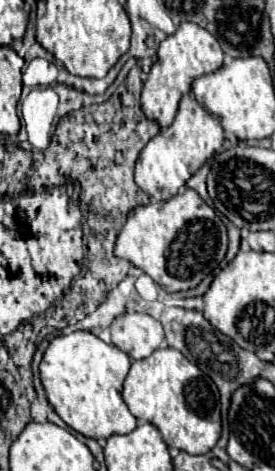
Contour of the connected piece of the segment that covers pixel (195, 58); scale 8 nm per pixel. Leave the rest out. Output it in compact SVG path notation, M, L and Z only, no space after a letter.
M181 23L177 31L165 37L157 49L157 61L149 71L149 79L141 91L141 107L147 119L159 123L161 129L167 129L179 109L179 101L183 95L191 93L191 85L201 75L209 75L223 67L223 51L219 41L199 25Z

